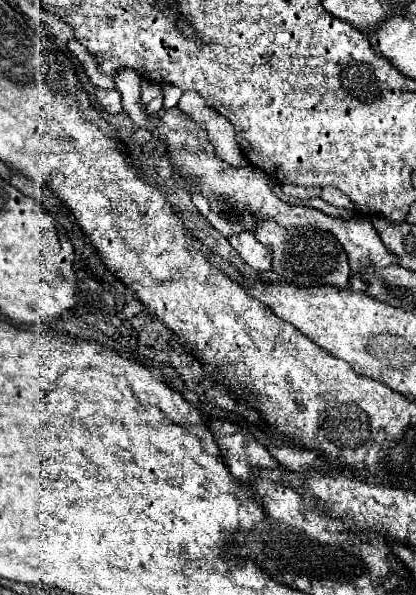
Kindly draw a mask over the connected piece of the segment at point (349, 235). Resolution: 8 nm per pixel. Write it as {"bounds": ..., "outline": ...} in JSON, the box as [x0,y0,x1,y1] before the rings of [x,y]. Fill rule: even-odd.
{"bounds":[325,214,397,274],"outline":[[[325,214],[325,230],[333,232],[343,244],[353,274],[361,274],[363,266],[385,268],[397,264],[397,256],[389,254],[367,216],[353,216],[343,220]]]}

